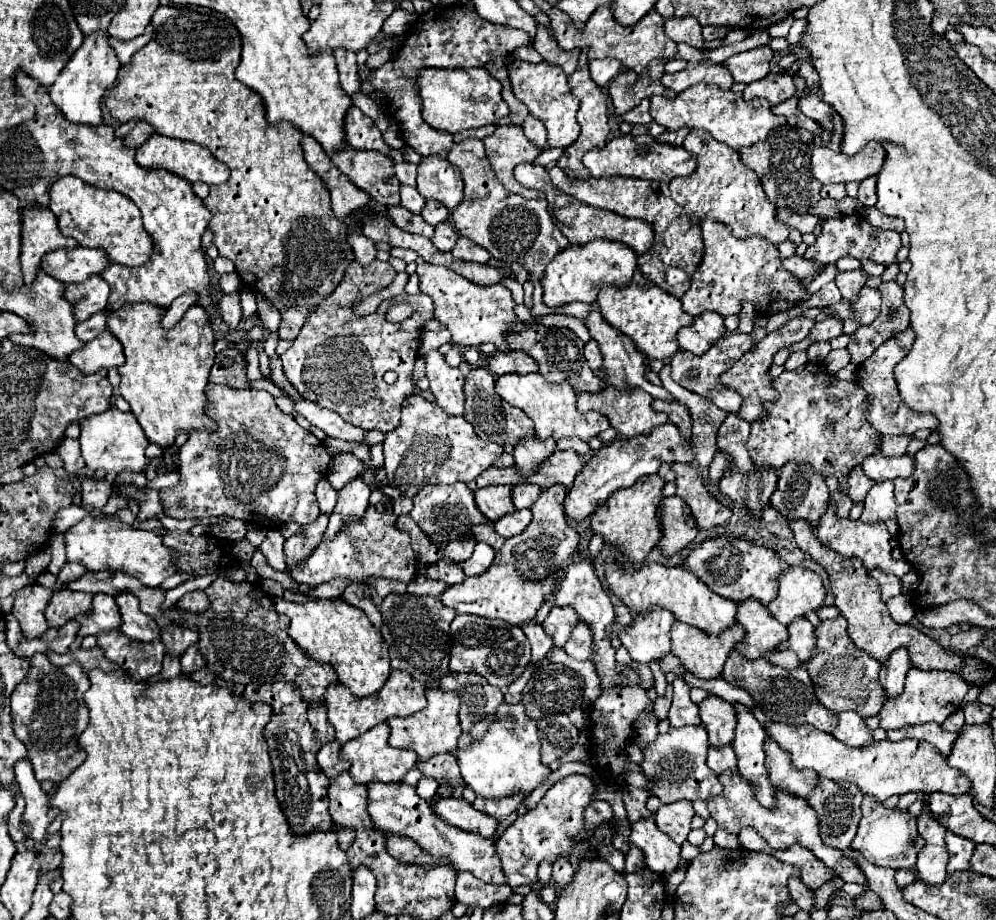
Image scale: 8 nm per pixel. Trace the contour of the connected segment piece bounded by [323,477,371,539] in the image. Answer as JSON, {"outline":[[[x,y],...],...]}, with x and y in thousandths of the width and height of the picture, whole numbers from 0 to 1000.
{"outline":[[[362,518],[352,521],[342,534],[338,534],[338,549],[330,564],[330,573],[324,582],[324,586],[332,586],[334,582],[338,582],[336,577],[340,577],[350,562],[362,564],[370,549],[370,536],[372,536],[372,532]]]}

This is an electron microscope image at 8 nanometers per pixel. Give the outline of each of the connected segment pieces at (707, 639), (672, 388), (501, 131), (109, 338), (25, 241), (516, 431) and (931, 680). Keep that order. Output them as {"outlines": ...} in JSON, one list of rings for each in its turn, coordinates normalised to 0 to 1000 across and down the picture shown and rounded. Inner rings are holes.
{"outlines":[[[[678,675],[674,682],[674,708],[686,718],[688,727],[704,738],[718,738],[726,729],[726,721],[730,718],[734,705],[738,703],[740,697],[744,697],[748,690],[746,682],[738,677],[738,682],[726,686],[726,690],[710,690],[708,686],[700,686],[700,682],[694,682],[690,677]]],[[[668,397],[662,403],[662,410],[666,414],[666,421],[676,429],[676,434],[680,434],[682,438],[686,438],[692,445],[692,449],[696,453],[694,484],[696,484],[698,501],[704,508],[712,508],[712,503],[720,490],[720,471],[722,471],[722,464],[724,464],[726,455],[730,453],[730,449],[724,447],[722,442],[718,442],[718,438],[714,438],[710,432],[698,429],[696,425],[680,418],[674,412],[672,397]]],[[[499,136],[497,145],[487,149],[489,173],[505,203],[515,208],[527,216],[545,216],[547,212],[537,205],[529,205],[517,197],[515,184],[525,175],[535,175],[543,168],[541,160],[537,160],[527,147],[523,136]]],[[[103,360],[103,364],[97,364],[91,373],[85,373],[83,379],[71,384],[69,392],[85,405],[95,405],[99,401],[121,399],[126,386],[117,366],[113,366],[111,360]]],[[[25,225],[21,229],[21,295],[25,310],[31,310],[41,279],[55,271],[71,271],[77,262],[61,255],[55,234],[45,225]]],[[[485,399],[473,401],[473,405],[467,410],[467,447],[465,447],[465,453],[469,458],[473,458],[473,462],[477,464],[477,471],[483,477],[489,477],[489,479],[495,479],[501,484],[505,484],[505,482],[519,484],[519,479],[523,475],[531,475],[537,471],[533,455],[523,445],[513,442],[507,434],[503,434],[497,427],[497,410]]],[[[915,725],[911,732],[909,749],[905,755],[899,760],[891,760],[891,764],[883,773],[883,790],[893,795],[893,792],[905,792],[911,788],[921,788],[921,786],[947,786],[955,775],[959,775],[973,749],[973,742],[953,729],[927,729],[921,725]]]]}

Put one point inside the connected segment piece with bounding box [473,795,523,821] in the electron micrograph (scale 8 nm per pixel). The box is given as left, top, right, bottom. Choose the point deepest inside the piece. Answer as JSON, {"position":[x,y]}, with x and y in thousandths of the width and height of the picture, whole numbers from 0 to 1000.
{"position":[501,878]}

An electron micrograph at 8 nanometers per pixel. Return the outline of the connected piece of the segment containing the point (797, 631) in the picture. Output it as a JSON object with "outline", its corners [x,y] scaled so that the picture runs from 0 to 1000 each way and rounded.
{"outline":[[[798,673],[792,682],[792,695],[784,701],[784,705],[796,705],[804,718],[810,718],[814,712],[818,712],[818,692],[816,692],[816,679],[810,673]]]}

